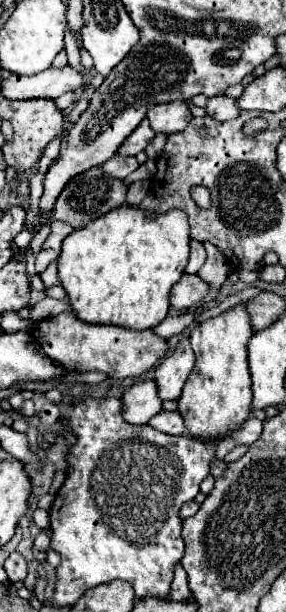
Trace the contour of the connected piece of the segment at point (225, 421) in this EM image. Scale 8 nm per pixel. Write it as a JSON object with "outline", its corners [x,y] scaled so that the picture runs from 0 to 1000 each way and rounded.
{"outline":[[[857,495],[822,498],[815,505],[794,505],[787,511],[724,521],[710,528],[696,528],[675,541],[668,541],[668,567],[689,580],[689,593],[661,613],[661,619],[647,623],[640,642],[626,649],[626,675],[647,685],[647,698],[675,714],[703,714],[703,717],[780,717],[801,711],[801,704],[836,701],[857,685],[878,675],[878,613],[871,613],[871,583],[864,583],[864,560],[871,554],[892,547],[878,528],[871,528],[871,511],[857,511]]]}

